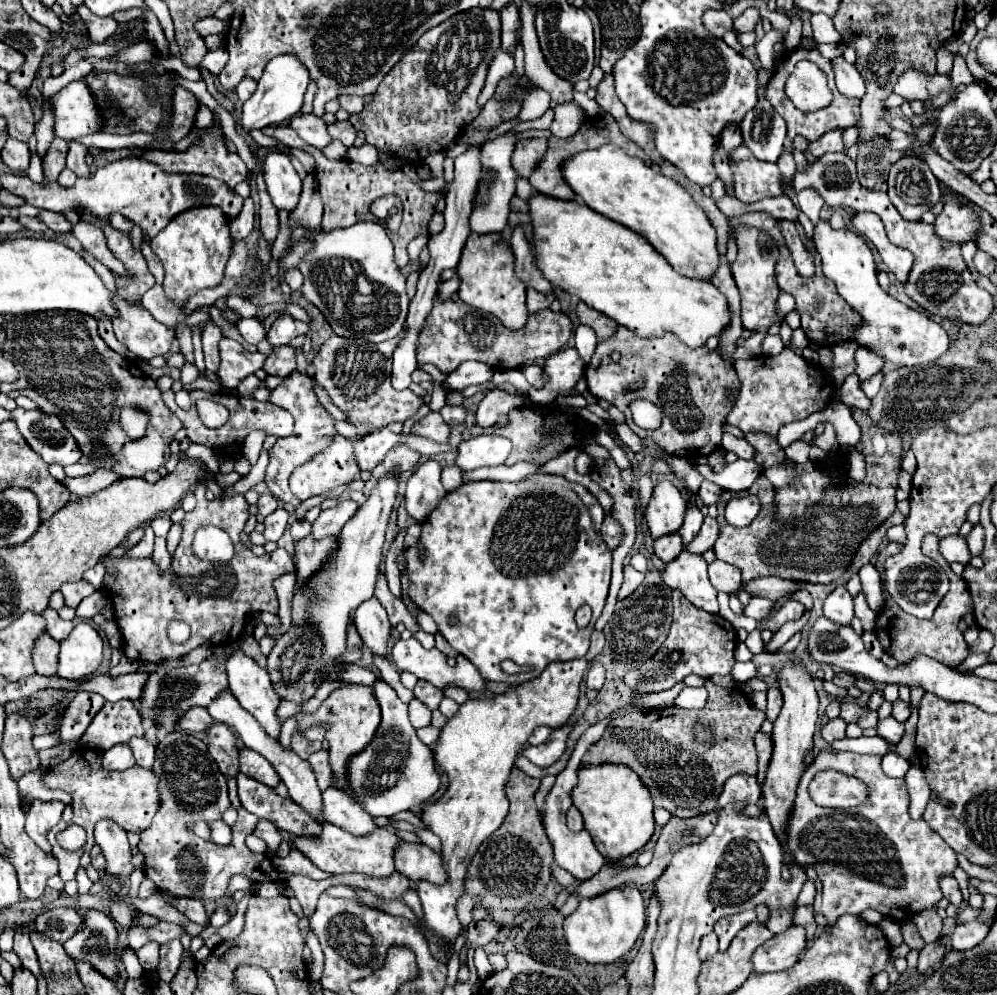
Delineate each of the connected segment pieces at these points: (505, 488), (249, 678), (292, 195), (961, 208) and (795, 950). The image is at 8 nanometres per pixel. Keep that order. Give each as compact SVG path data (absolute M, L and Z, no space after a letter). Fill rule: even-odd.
M532 475L520 483L478 481L460 485L456 491L450 491L422 523L418 545L406 549L408 575L412 581L410 597L422 611L432 615L450 647L472 661L484 679L510 685L530 681L538 677L548 663L580 659L588 651L594 623L606 603L612 567L612 553L602 541L600 531L596 531L602 519L604 509L596 497L560 475ZM536 479L542 481L540 491L532 491ZM420 547L426 551L424 557L420 555ZM580 605L592 607L592 621L584 629L574 623L574 613ZM450 615L458 615L456 627L448 625ZM504 659L530 667L530 671L508 675L500 669Z
M238 641L232 643L230 647L232 647L232 653L230 653L228 663L226 663L226 673L228 673L228 683L230 683L232 695L240 701L240 705L242 705L248 713L252 713L252 715L258 719L258 723L266 729L266 733L268 733L270 737L278 739L278 735L280 735L280 725L278 725L278 719L276 719L276 707L278 707L280 699L278 699L278 695L276 695L274 689L272 689L268 671L262 669L252 657L248 657L248 655L242 651L242 647L240 647Z
M270 149L262 161L262 175L272 197L272 203L278 209L292 211L300 199L302 181L294 171L288 155L278 149Z
M952 199L944 205L944 211L938 215L934 227L942 239L952 243L964 243L974 241L980 223L974 211L966 207L966 201Z
M792 925L780 935L774 935L768 943L758 947L752 955L754 973L774 973L792 967L800 953L806 949L806 933L802 927Z

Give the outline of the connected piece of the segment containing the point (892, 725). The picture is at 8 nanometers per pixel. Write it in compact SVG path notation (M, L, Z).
M886 717L886 719L880 719L878 721L878 727L876 727L878 735L882 739L886 739L888 743L898 743L900 737L904 735L904 723L896 721L894 717Z

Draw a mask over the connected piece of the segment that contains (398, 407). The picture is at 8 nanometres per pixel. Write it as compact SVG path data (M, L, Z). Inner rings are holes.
M332 335L314 357L314 379L328 391L332 403L346 413L348 423L358 429L356 439L370 435L376 429L386 427L392 421L406 421L416 415L422 407L422 397L412 391L396 391L390 383L390 367L392 367L392 351L398 343L398 337L392 341L384 341L380 345L360 341L360 339L344 339L340 335Z

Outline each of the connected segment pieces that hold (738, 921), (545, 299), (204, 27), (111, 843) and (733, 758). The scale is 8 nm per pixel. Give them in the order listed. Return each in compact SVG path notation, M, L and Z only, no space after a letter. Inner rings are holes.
M744 911L744 913L732 915L732 917L722 917L714 925L714 933L718 935L718 941L720 941L720 953L724 953L728 949L728 945L732 943L732 939L738 935L738 931L742 931L754 919L756 919L756 911Z
M528 289L528 297L526 297L526 307L528 307L528 313L536 313L540 309L548 309L550 303L556 299L556 295L542 295L534 289Z
M214 15L196 21L196 33L200 33L202 37L206 37L210 33L224 33L224 31L226 31L226 21L222 21Z
M104 819L96 823L94 841L104 853L106 873L122 883L130 879L134 865L132 865L132 853L126 839L126 831L116 823L112 823L110 819Z
M706 681L708 689L708 701L702 711L696 709L680 709L680 707L666 707L666 709L650 709L650 711L630 711L628 705L620 707L618 711L624 711L622 717L616 717L612 721L640 721L640 729L616 729L608 727L598 743L594 743L588 753L582 759L582 765L598 765L598 763L624 763L632 771L636 771L646 787L658 785L658 807L664 807L674 817L696 817L700 813L708 813L716 809L720 787L724 787L724 781L738 773L756 775L756 749L754 749L754 735L760 729L762 721L766 719L764 711L758 711L752 701L748 701L746 693L740 689L724 689L714 685L712 681ZM696 721L708 723L708 725L720 725L720 741L716 741L714 747L706 749L692 737L692 725Z

